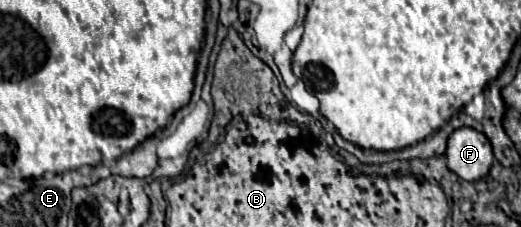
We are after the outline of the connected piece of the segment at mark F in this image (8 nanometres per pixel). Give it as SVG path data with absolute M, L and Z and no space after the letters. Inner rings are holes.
M458 128L448 138L446 164L462 180L476 182L488 174L488 166L496 160L492 154L492 144L488 138L474 128Z

